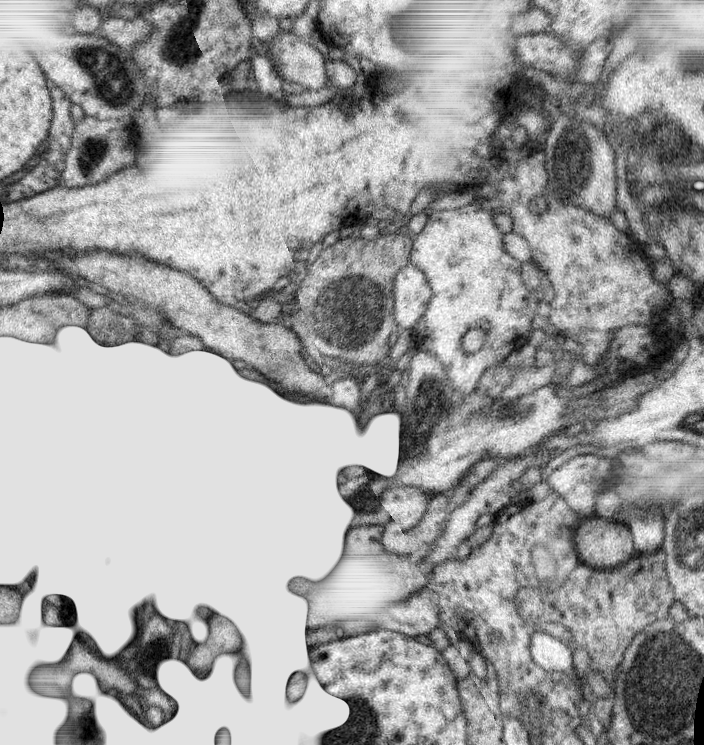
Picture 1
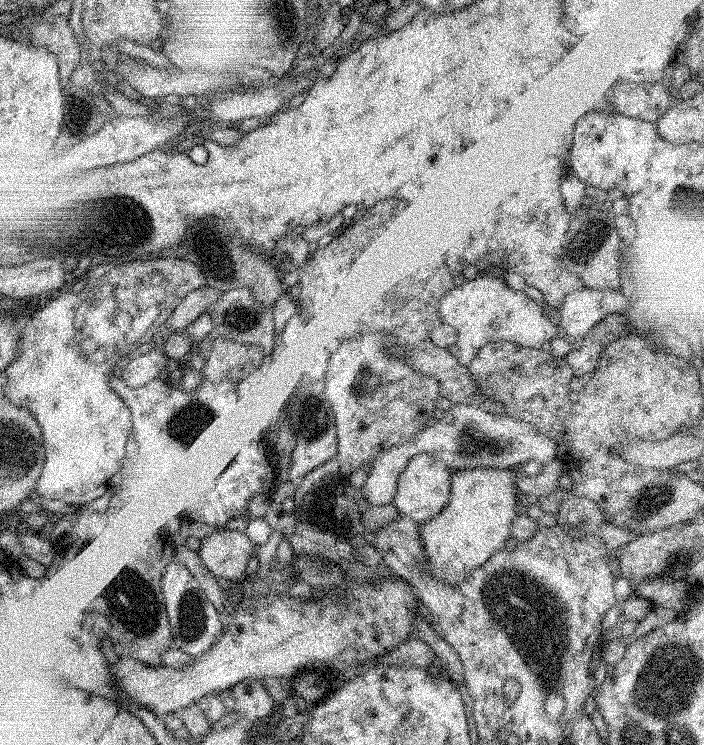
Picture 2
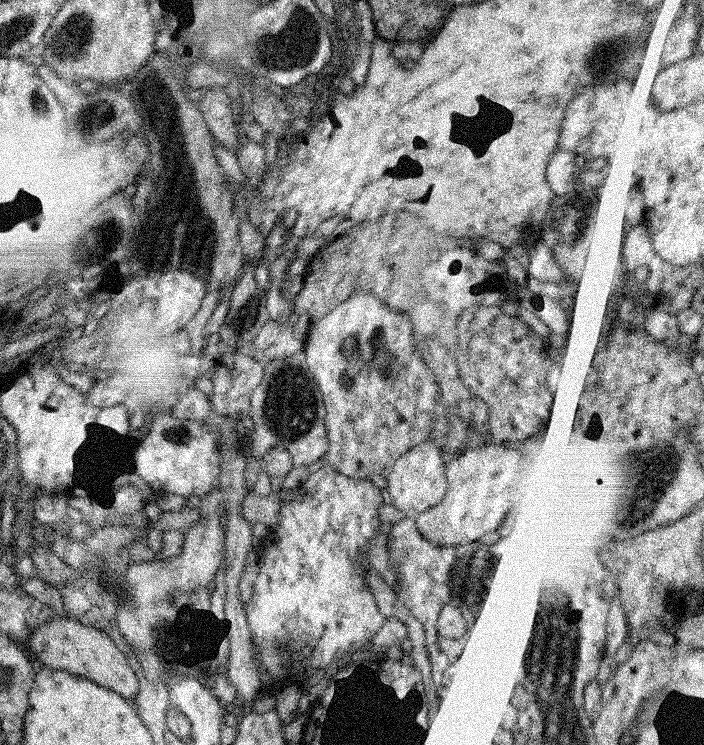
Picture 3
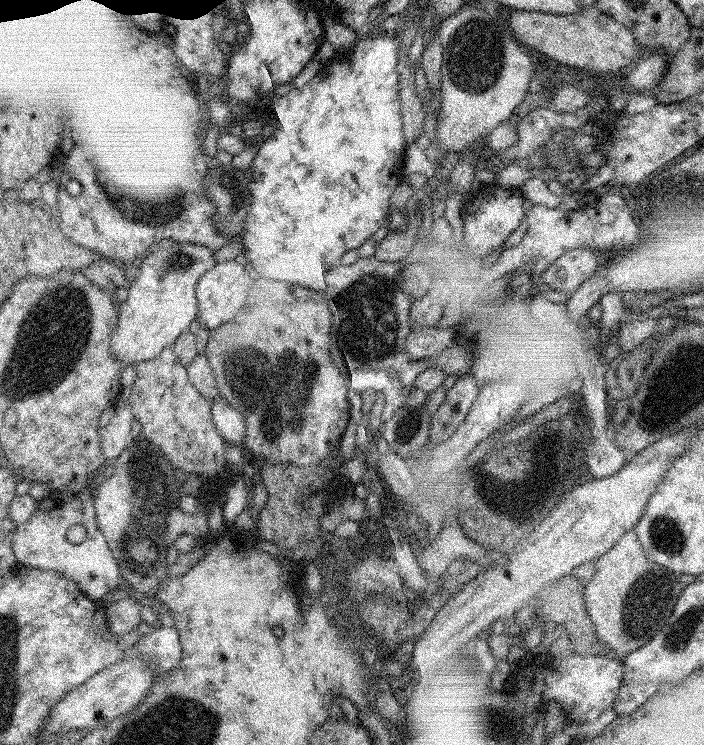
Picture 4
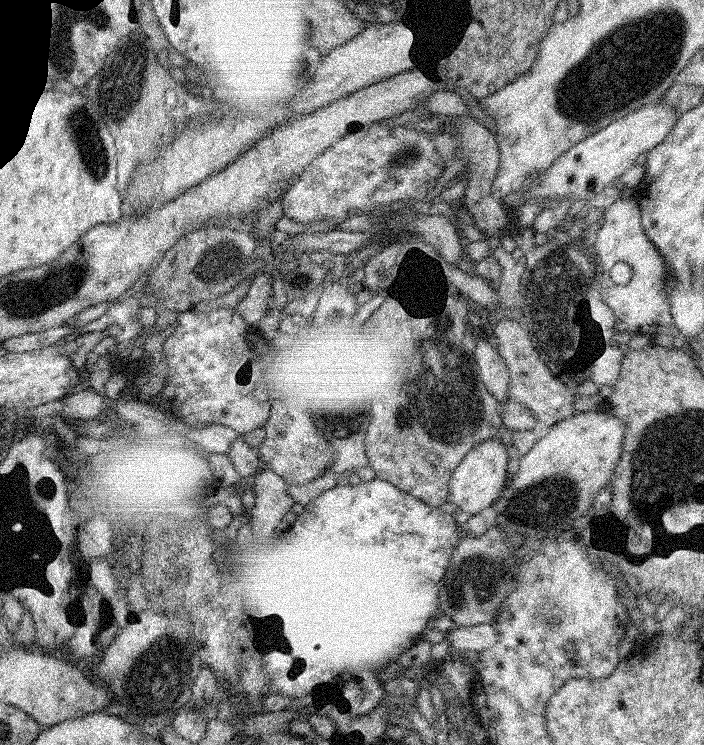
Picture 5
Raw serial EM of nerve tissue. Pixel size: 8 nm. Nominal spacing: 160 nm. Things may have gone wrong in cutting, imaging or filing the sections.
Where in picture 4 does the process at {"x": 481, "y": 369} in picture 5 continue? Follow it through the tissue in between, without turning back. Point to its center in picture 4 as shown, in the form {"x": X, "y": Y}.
{"x": 230, "y": 425}

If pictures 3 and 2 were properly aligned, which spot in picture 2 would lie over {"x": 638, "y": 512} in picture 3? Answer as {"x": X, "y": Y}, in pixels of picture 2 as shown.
{"x": 651, "y": 523}

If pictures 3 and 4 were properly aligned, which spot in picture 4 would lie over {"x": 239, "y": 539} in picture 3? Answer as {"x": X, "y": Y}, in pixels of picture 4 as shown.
{"x": 416, "y": 182}

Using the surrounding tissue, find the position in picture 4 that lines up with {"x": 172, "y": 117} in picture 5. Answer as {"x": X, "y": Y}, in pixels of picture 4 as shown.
{"x": 575, "y": 578}

